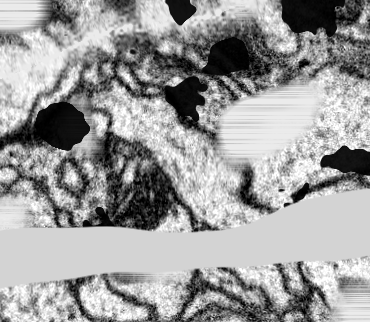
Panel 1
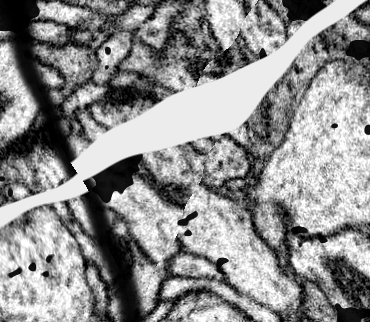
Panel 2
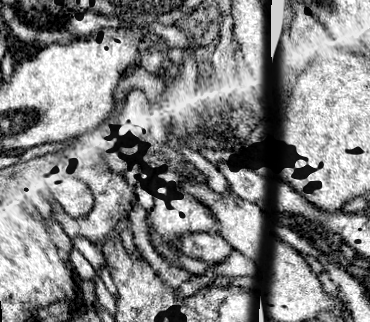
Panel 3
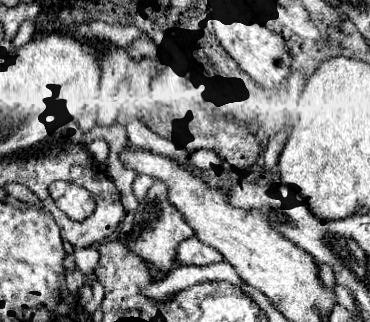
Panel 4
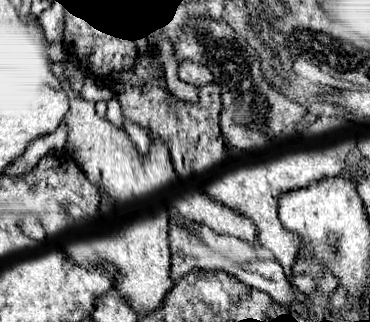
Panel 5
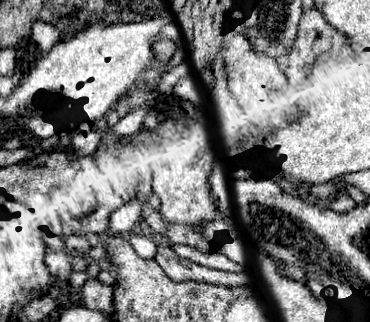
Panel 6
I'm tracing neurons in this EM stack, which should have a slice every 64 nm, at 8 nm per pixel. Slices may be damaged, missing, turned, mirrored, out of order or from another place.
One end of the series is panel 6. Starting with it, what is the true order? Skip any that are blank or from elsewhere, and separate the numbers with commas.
6, 3, 4, 2, 1, 5

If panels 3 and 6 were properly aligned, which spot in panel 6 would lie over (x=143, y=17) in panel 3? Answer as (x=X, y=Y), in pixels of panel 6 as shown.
(x=151, y=12)

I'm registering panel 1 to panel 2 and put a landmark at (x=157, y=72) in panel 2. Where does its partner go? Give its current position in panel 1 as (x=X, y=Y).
(x=200, y=52)

